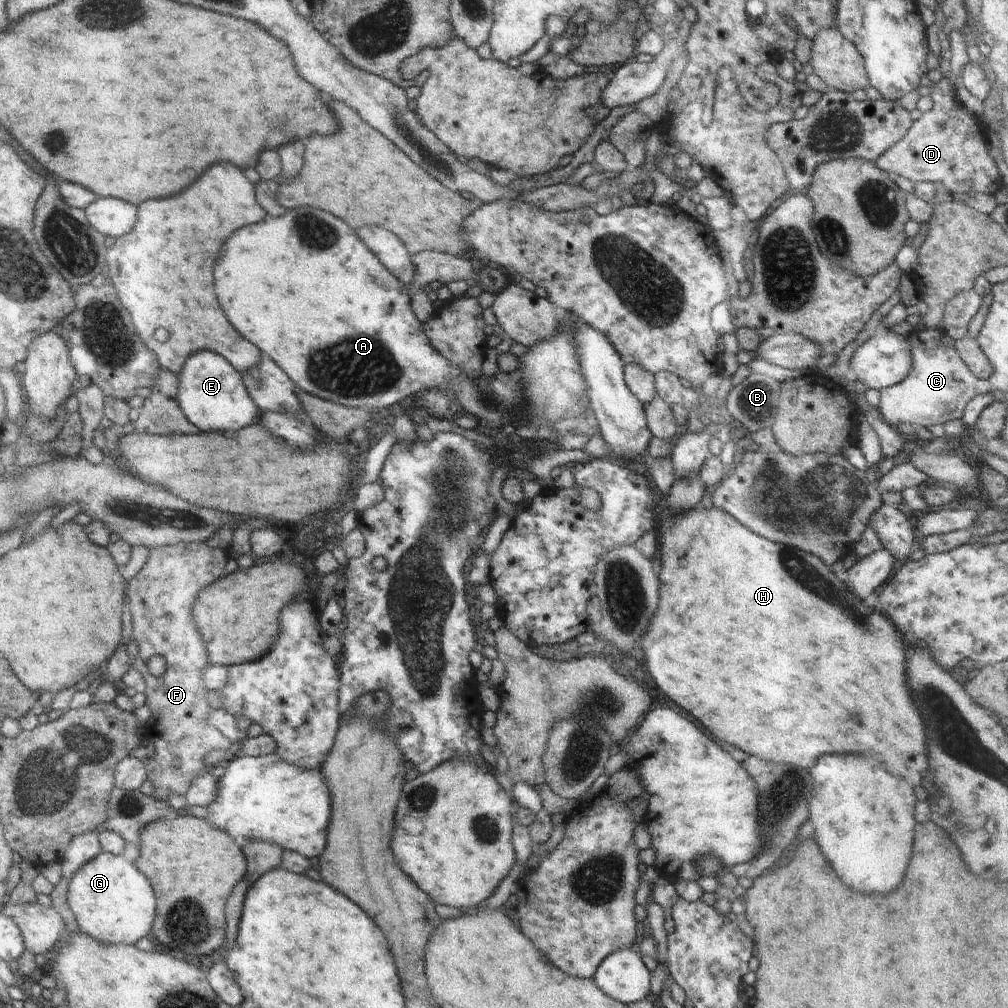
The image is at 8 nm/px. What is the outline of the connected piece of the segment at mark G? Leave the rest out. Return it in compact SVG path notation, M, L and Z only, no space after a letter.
M102 852L92 861L86 862L72 880L69 880L67 891L68 907L76 917L76 924L80 932L90 934L90 938L96 938L98 942L104 942L106 946L112 944L135 945L137 940L146 937L148 930L154 922L156 912L156 898L152 883L138 870L136 864L130 864L124 860L124 856L115 855L109 852Z

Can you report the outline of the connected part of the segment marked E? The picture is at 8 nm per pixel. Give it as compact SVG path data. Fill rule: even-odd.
M202 350L190 354L182 368L182 372L178 375L177 401L184 416L201 431L236 432L236 430L253 425L255 421L258 421L260 414L258 406L254 404L246 390L241 373L226 358L222 358L220 354L202 352Z

